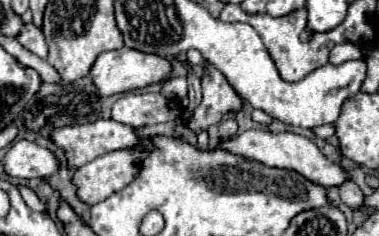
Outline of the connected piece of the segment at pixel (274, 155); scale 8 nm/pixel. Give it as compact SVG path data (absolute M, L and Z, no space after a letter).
M249 129L237 137L233 137L231 141L225 141L219 145L221 149L229 149L231 153L237 153L237 155L243 155L247 159L253 159L253 161L259 161L267 167L279 167L279 169L291 169L291 171L297 171L301 173L305 179L309 179L311 183L317 183L325 189L329 187L341 187L345 181L351 179L351 175L341 169L339 165L335 165L331 159L327 159L319 149L317 145L303 137L303 135L295 135L295 133L271 133L271 131L265 131L265 129Z

